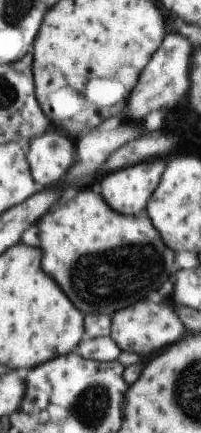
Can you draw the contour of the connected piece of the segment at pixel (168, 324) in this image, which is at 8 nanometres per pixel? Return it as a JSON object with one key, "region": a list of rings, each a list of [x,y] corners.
{"region":[[[148,299],[118,310],[111,315],[111,338],[122,352],[136,355],[150,355],[162,351],[165,347],[176,343],[184,335],[184,325],[171,305],[165,302],[154,303]]]}

